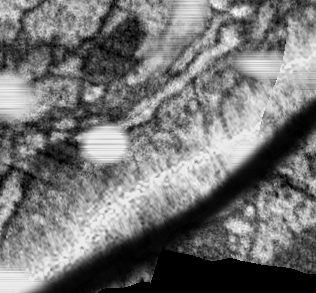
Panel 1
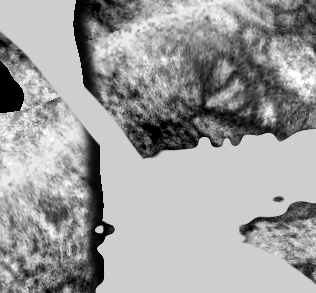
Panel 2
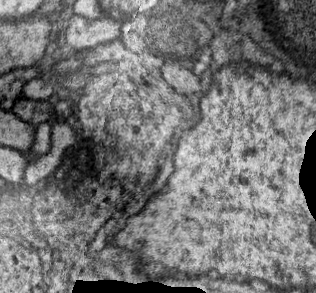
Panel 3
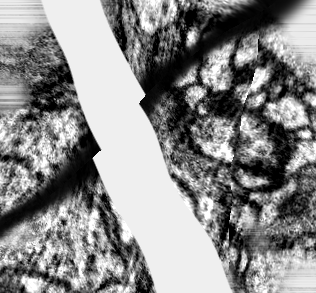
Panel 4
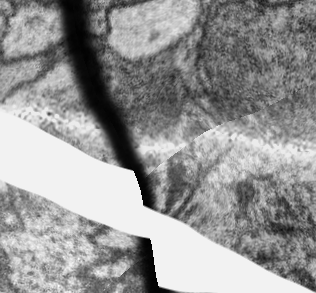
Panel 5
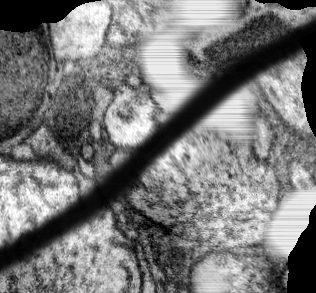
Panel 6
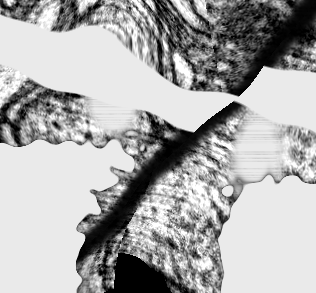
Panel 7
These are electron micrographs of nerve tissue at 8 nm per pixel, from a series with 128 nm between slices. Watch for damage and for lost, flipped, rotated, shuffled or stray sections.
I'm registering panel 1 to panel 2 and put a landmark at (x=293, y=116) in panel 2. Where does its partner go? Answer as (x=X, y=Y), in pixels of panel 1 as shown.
(x=16, y=182)

